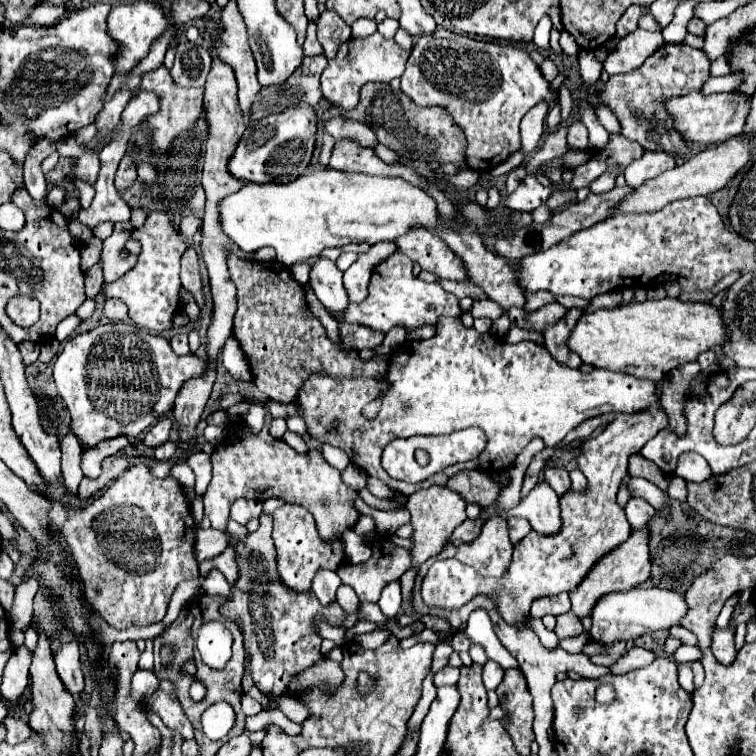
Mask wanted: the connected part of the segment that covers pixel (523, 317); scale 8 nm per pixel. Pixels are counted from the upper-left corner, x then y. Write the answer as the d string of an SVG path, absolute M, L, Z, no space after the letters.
M552 302L552 304L546 304L546 306L542 306L540 310L532 312L532 314L524 312L522 308L510 308L506 313L512 324L516 324L516 326L520 326L524 330L542 332L544 326L548 326L552 322L558 322L560 316L566 314L566 308L556 304L556 302Z

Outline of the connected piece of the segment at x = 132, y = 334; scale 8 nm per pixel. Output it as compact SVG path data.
M118 322L104 324L86 334L70 338L62 354L56 358L54 384L72 416L72 434L80 440L82 446L96 448L102 440L110 440L116 436L138 436L140 432L150 428L154 420L166 416L174 408L174 398L184 386L184 382L196 376L204 376L204 368L206 360L194 354L176 356L166 338L154 336L148 330L138 328L134 324Z

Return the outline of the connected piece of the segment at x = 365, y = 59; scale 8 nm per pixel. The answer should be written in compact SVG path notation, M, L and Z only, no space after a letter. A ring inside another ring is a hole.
M374 32L372 36L366 36L366 38L350 36L350 40L340 44L336 58L328 60L328 66L322 72L324 98L342 106L344 110L356 108L360 98L360 88L368 82L388 84L392 78L400 78L408 56L410 52L402 50L394 38L384 38L380 32Z

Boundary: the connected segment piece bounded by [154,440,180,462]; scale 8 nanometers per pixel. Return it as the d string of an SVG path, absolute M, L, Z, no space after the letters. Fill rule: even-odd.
M180 440L178 444L172 444L172 442L166 442L166 444L162 444L160 448L156 448L154 450L154 458L156 460L160 460L160 462L166 462L166 460L170 460L172 458L172 454L177 451L180 446Z

